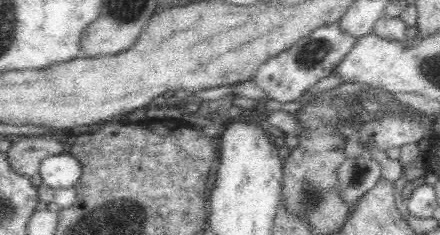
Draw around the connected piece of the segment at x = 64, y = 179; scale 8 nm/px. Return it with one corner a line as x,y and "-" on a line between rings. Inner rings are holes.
54,155
45,158
38,167
41,183
46,187
68,189
80,179
80,162
70,155

